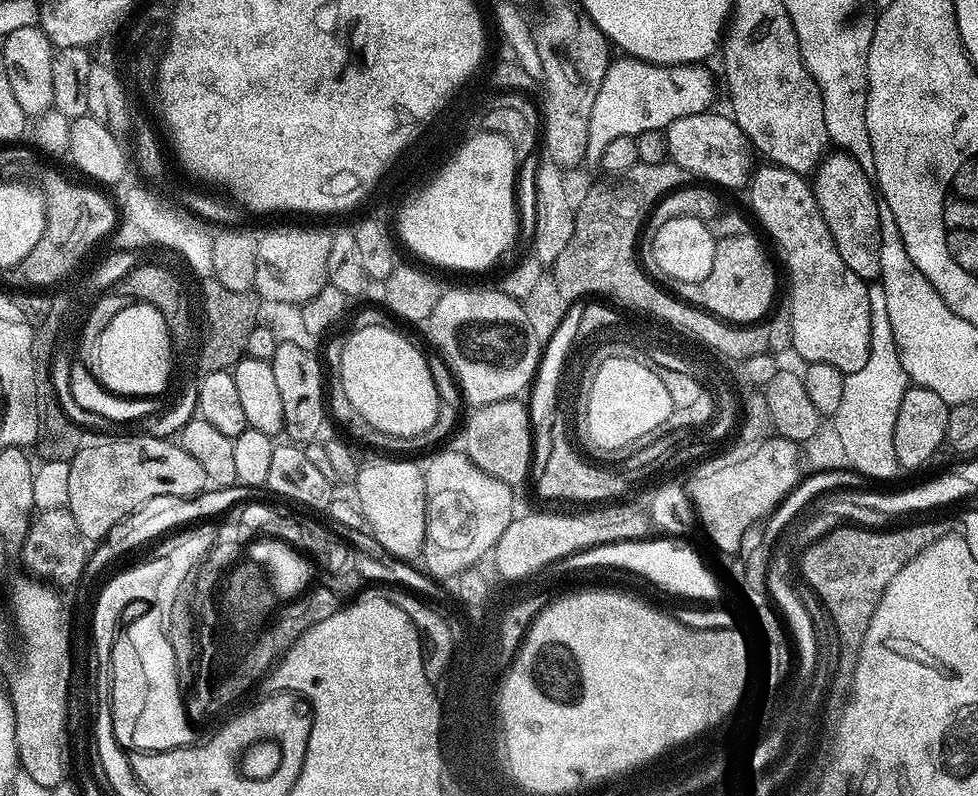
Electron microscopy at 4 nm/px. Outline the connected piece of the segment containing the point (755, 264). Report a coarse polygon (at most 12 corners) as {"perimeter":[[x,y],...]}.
{"perimeter":[[752,232],[717,239],[707,280],[648,277],[737,326],[763,321],[776,268]]}

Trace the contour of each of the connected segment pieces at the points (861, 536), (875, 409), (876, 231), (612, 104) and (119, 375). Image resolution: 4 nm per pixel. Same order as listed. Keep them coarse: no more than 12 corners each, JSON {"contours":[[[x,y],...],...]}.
{"contours":[[[946,518],[893,532],[836,528],[798,572],[857,652],[888,576],[948,532]],[[868,284],[870,358],[847,373],[834,417],[849,465],[901,471],[894,422],[910,386],[886,290]],[[829,151],[812,193],[842,262],[879,277],[882,204],[848,152]],[[609,63],[584,155],[715,105],[703,63]],[[125,303],[92,370],[117,397],[156,398],[172,335],[153,303]]]}

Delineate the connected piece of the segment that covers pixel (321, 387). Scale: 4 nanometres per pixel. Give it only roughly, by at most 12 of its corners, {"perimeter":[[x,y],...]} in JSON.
{"perimeter":[[300,344],[270,363],[284,432],[314,439],[326,420],[326,376]]}

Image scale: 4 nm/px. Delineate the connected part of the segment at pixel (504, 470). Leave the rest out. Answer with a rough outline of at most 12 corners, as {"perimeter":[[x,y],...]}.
{"perimeter":[[529,405],[471,409],[462,450],[486,474],[519,486],[532,464]]}

